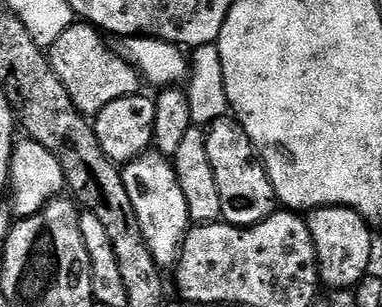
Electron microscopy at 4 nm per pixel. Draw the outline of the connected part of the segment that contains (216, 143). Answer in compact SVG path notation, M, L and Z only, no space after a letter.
M232 117L216 119L204 128L205 140L207 141L207 158L211 161L211 170L215 172L215 182L219 185L219 198L223 201L223 213L221 219L236 227L250 227L259 225L267 217L271 217L278 210L277 194L271 185L269 175L265 172L265 164L261 162L261 156L253 148L251 137L237 124Z

